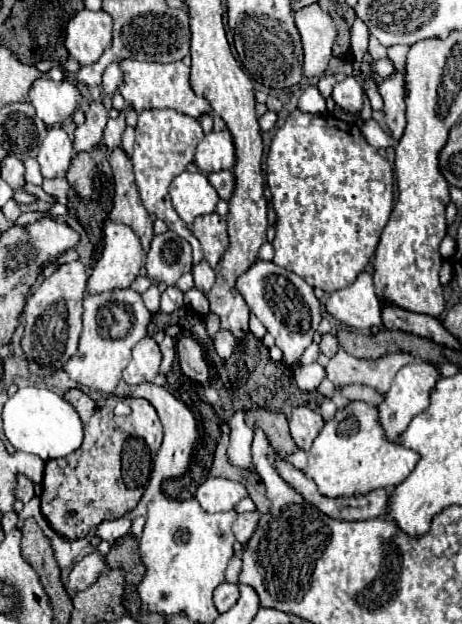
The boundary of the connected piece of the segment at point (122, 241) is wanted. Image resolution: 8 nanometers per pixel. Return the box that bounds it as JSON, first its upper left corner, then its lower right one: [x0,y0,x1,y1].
[87,219,145,293]

